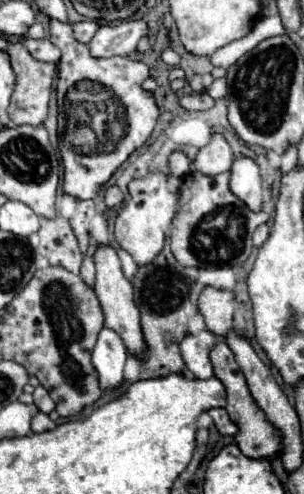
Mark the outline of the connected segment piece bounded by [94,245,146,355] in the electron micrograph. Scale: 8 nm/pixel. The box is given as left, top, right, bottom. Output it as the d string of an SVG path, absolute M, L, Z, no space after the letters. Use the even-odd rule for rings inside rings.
M98 245L94 251L94 265L96 265L94 291L98 293L98 301L104 311L104 327L114 329L124 339L124 345L128 347L130 353L134 353L134 355L142 353L146 349L146 343L142 339L142 329L140 329L140 311L134 305L132 285L120 269L120 259L118 259L116 251L110 245Z

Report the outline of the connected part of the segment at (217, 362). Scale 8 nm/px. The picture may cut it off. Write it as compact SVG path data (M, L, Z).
M216 345L210 353L212 365L214 365L214 375L224 383L226 391L228 391L228 405L226 411L232 419L232 423L238 427L238 433L234 435L234 443L238 445L238 449L250 457L250 459L272 459L276 455L282 453L282 435L278 429L272 427L272 423L268 423L266 415L262 413L262 409L256 405L256 401L250 395L250 389L246 385L246 379L234 359L234 353L230 351L230 347L224 345Z

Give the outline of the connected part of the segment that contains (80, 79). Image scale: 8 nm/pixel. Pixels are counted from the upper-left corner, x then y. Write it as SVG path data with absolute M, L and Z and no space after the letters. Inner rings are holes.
M50 21L48 37L62 51L56 87L60 111L58 149L64 161L62 189L74 199L94 199L100 187L130 157L130 153L144 145L156 125L160 115L156 99L142 89L142 83L150 77L150 69L142 61L132 61L128 57L92 57L88 45L74 39L72 25L68 23Z

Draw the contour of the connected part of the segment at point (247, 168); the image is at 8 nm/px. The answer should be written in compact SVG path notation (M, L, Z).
M240 157L234 159L232 169L230 169L230 191L242 199L248 209L260 211L262 209L262 179L258 165L248 159Z

